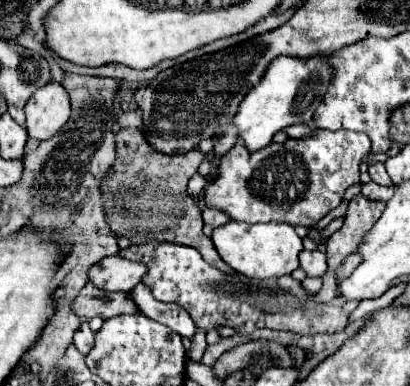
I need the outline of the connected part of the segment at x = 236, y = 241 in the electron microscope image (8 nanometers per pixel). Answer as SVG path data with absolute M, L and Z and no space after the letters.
M229 221L227 225L213 229L211 239L227 265L231 265L237 273L243 273L253 279L269 279L293 273L299 267L299 253L303 251L303 239L289 223Z

